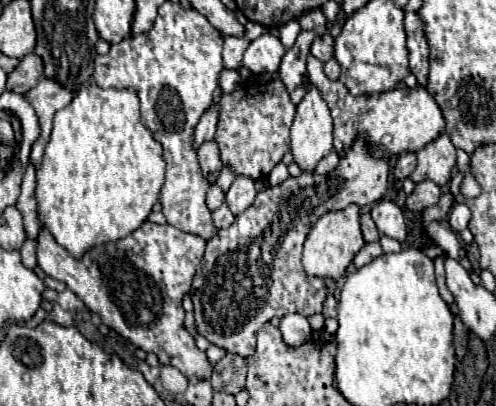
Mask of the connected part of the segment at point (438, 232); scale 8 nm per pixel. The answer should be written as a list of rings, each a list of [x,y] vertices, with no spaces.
[[[438,221],[428,223],[426,231],[428,231],[428,235],[434,239],[434,243],[440,245],[440,247],[442,247],[442,249],[448,253],[448,256],[452,257],[452,259],[456,259],[468,271],[472,281],[479,285],[480,277],[478,274],[473,272],[468,259],[459,256],[460,243],[458,243],[456,233],[454,233],[450,227],[444,227],[444,225],[438,223]]]

